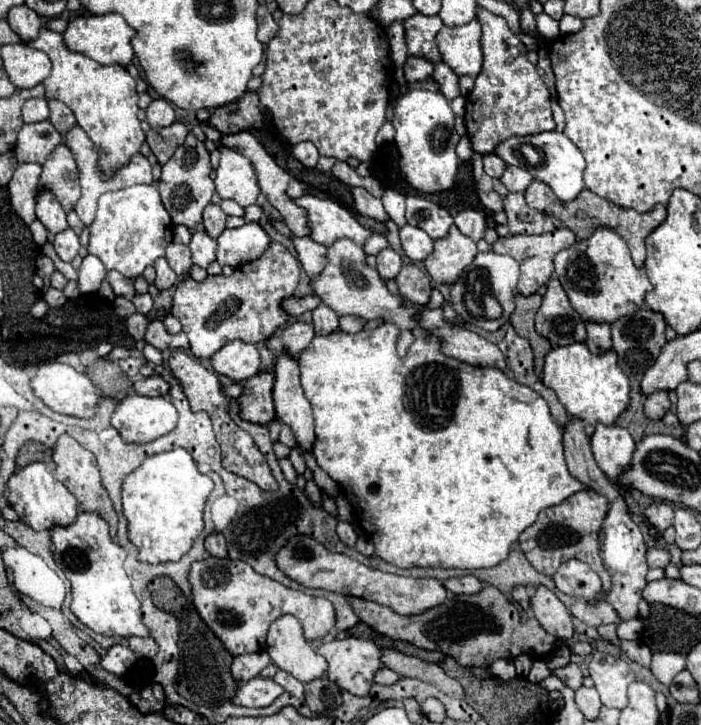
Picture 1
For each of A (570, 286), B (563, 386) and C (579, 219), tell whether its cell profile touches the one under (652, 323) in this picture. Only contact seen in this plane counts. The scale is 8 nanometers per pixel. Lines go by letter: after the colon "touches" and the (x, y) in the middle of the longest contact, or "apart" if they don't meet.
A: touches (627, 315)
B: touches (618, 363)
C: apart

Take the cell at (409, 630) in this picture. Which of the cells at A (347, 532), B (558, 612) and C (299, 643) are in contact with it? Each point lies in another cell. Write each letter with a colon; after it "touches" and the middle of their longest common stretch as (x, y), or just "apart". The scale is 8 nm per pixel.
A: apart
B: touches (548, 632)
C: apart

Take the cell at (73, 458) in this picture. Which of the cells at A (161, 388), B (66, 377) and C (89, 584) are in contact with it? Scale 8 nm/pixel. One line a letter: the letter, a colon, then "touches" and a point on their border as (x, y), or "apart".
A: apart
B: apart
C: touches (102, 518)

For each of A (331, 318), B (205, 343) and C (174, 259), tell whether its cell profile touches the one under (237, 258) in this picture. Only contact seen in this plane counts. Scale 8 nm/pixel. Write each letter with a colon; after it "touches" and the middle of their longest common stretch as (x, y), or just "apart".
A: apart
B: touches (255, 258)
C: apart

